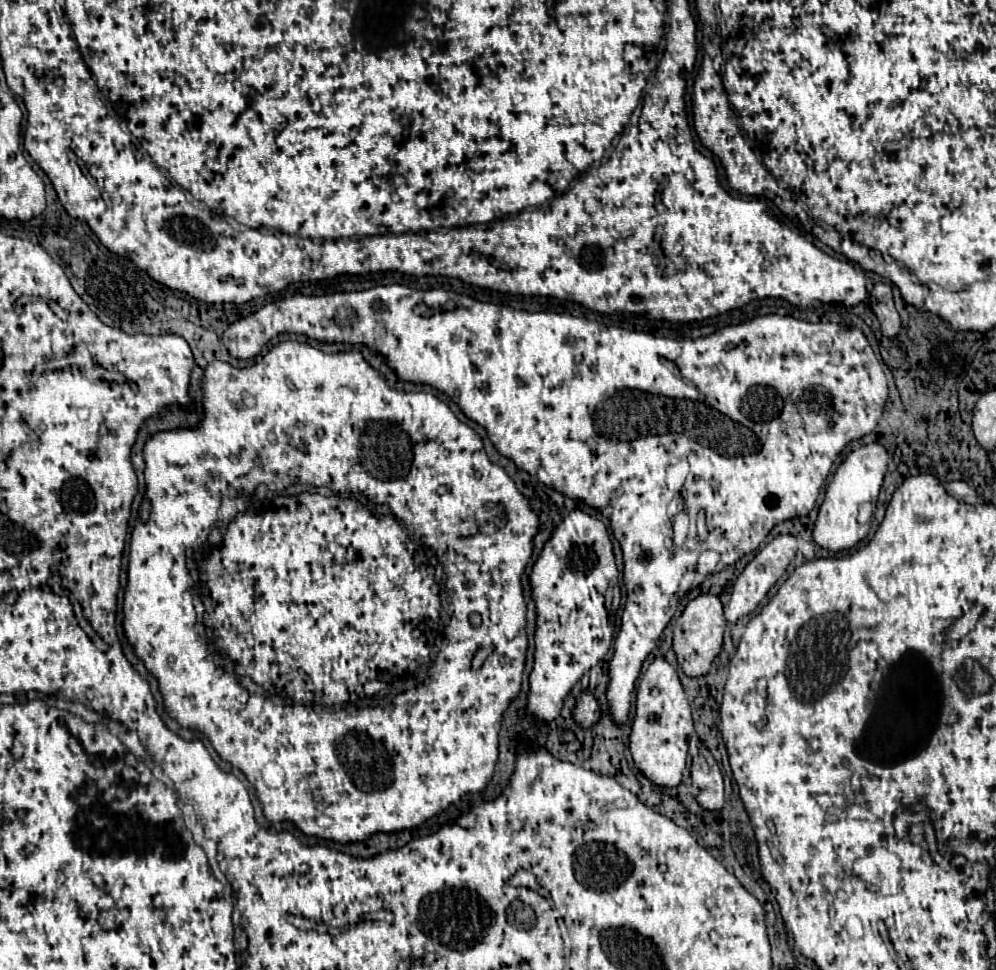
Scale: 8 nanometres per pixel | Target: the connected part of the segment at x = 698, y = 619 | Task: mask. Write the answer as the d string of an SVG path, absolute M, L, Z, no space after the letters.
M702 594L688 602L688 606L684 608L684 612L678 618L676 628L674 628L674 652L678 658L678 666L684 670L686 676L700 678L700 676L708 674L714 658L722 650L724 628L726 628L726 618L724 618L722 602L718 596Z

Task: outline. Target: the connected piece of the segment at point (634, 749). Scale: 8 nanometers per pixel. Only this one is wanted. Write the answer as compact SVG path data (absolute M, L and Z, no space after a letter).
M656 658L640 680L636 692L636 716L630 732L630 754L636 768L652 782L664 788L674 788L682 780L688 756L688 738L694 734L692 712L682 690L676 670L664 660Z

